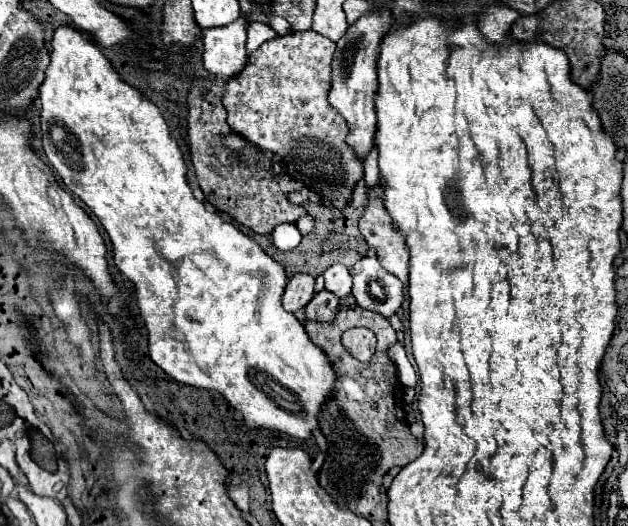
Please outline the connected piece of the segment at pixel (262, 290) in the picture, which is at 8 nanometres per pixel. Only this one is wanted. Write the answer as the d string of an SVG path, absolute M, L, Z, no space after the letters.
M57 28L51 46L53 46L51 64L47 68L47 78L45 78L45 82L39 90L39 98L41 98L41 104L43 104L43 110L41 110L43 150L49 156L47 160L51 162L55 172L61 176L63 184L75 196L79 196L81 202L85 202L89 206L89 210L97 216L97 220L101 222L101 226L109 234L109 240L111 240L111 246L113 246L113 262L115 262L115 266L121 274L121 280L123 280L121 284L127 286L133 292L139 316L141 316L143 326L147 330L147 344L149 344L151 360L167 376L171 376L173 380L177 380L181 384L187 384L187 386L193 386L193 388L217 390L221 394L221 398L231 408L235 408L237 412L243 414L243 422L245 422L247 428L277 430L277 432L293 436L297 440L307 440L311 436L311 432L315 428L319 428L319 414L321 414L323 406L333 398L337 372L333 370L333 366L329 366L329 358L325 356L325 352L309 340L303 324L299 324L299 320L281 306L283 288L287 284L285 268L279 262L275 262L269 254L265 254L253 238L243 234L231 222L225 222L217 212L207 212L205 204L195 200L195 196L193 196L193 192L187 184L187 168L185 168L181 150L179 150L175 138L171 138L169 128L167 128L165 120L161 118L157 106L153 102L145 100L135 88L127 86L97 46L93 46L89 40L83 38L81 32L77 32L73 28Z

